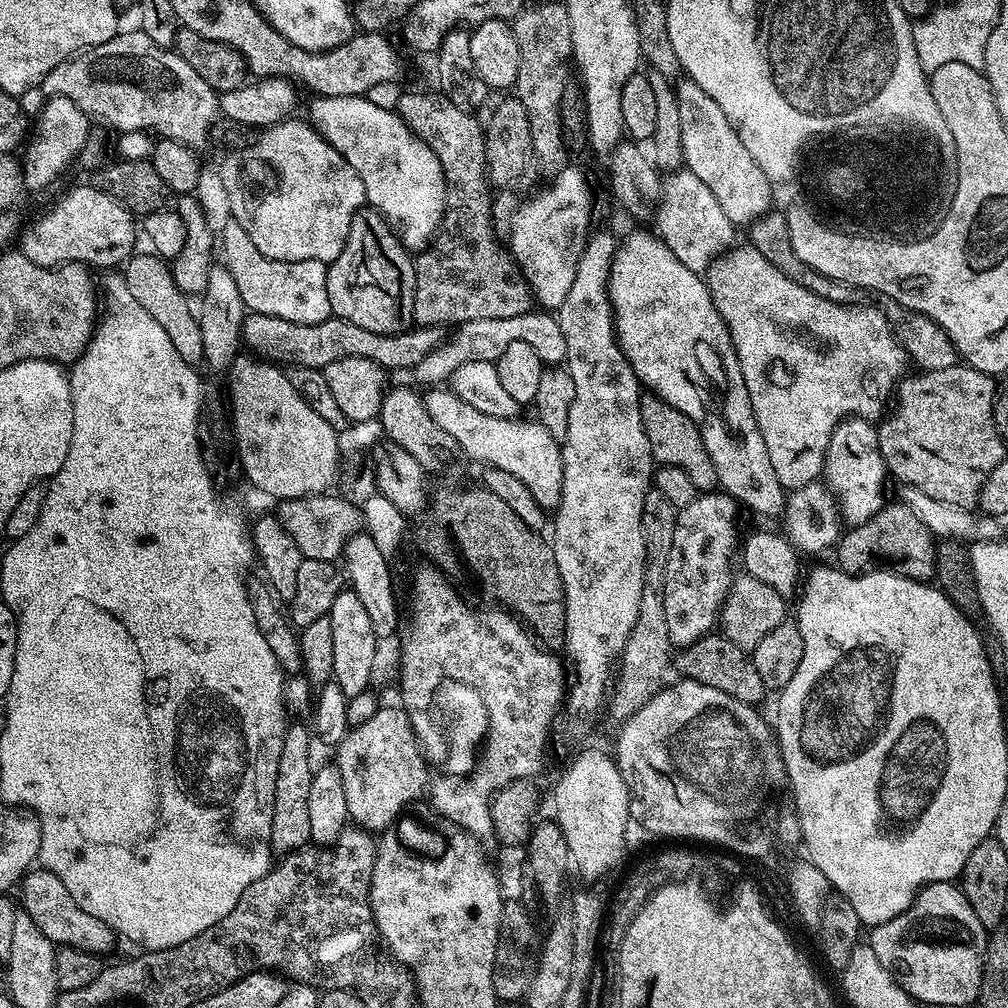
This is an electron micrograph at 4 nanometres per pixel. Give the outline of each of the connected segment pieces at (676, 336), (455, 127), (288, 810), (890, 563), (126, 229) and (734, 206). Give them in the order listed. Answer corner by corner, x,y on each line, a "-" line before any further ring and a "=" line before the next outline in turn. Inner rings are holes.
636,232
625,245
621,245
612,263
609,296
616,313
617,339
634,374
645,389
670,402
670,406
682,410
686,418
699,426
702,442
706,442
706,450
710,458
714,458
719,487
737,505
744,507
745,504
760,516
776,516
779,512
781,515
786,508
786,489
778,482
774,466
770,466
770,454
766,454
766,442
762,442
762,430
758,430
758,422
750,406
750,394
742,378
732,336
710,298
705,277
688,270
655,235
=
459,108
456,116
444,116
442,118
442,126
440,126
440,134
426,134
420,139
426,142
426,146
430,146
430,150
434,150
434,154
438,158
438,162
442,166
442,174
444,175
444,187
446,189
446,203
444,206
444,218
440,221
440,227
435,236
432,237
431,244
423,249
415,257
416,266
416,285
414,286
414,314
413,321
420,326
445,326
444,324
453,324
459,326
466,322
478,322
478,318
518,318
518,314
526,314
533,311
534,297
528,289
528,284
524,277
520,274
520,269
516,267
515,260
507,251
500,249
500,244
496,241
496,232
492,229
492,200
488,197
488,188
490,189
490,181
487,174
488,163
486,162
486,154
484,153
484,128
479,119
469,109
=
289,723
282,738
282,754
278,758
278,778
274,782
274,822
272,823
272,850
287,854
303,848
311,841
310,834
310,782
314,771
312,764
314,736
309,725
=
888,502
878,510
878,514
874,514
874,518
851,525
841,535
834,549
834,564
843,572
853,574
879,570
928,582
936,574
936,545
932,532
914,518
906,505
=
86,182
70,189
45,216
26,225
22,232
23,228
19,233
19,251
43,268
83,264
93,269
112,270
115,264
123,265
133,255
136,236
138,240
138,224
132,213
110,194
94,189
=
687,78
680,79
675,81
674,87
678,98
678,115
682,117
686,168
696,174
703,185
714,194
732,224
751,225
752,221
773,207
773,181
769,180
762,166
754,162
750,150
742,146
742,138
738,138
726,114
722,114
722,106
718,106
718,102
714,102
714,98
710,98
710,94
706,94
706,90
698,86
698,82

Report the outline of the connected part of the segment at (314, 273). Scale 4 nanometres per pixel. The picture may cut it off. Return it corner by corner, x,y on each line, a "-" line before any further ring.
225,219
224,229
218,232
218,248
224,251
222,263
225,268
234,274
234,282
238,285
238,294
242,294
242,302
249,313
257,312
267,316
286,318
286,322
302,322
303,324
317,324
332,316
330,306
330,294
326,290
326,278
328,277
328,265
317,260
271,260
266,258
250,242
250,234
242,230
242,226
234,219

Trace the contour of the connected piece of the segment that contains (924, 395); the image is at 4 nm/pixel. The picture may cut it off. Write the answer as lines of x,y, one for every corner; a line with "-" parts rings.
958,362
946,370
923,370
917,376
905,375
894,389
896,409
887,418
879,421
876,433
878,446
884,459
885,469
897,476
901,485
910,485
922,490
930,498
939,502
952,502
960,508
975,509
980,503
982,486
986,478
1006,459
1004,440
996,429
996,420
992,417
992,403
996,400
996,384
987,372
970,368

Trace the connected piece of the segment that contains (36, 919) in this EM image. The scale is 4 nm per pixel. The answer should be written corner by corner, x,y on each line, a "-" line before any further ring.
43,866
37,867
20,880
19,890
22,912
33,920
34,925
49,939
51,944
61,948
78,948
97,954
105,954
104,952
111,950
112,940
114,941
112,928
106,926
106,922
98,922
94,914
86,914
86,910
82,910
78,902
70,898
70,890
66,890
66,886
58,882
58,874
50,874

